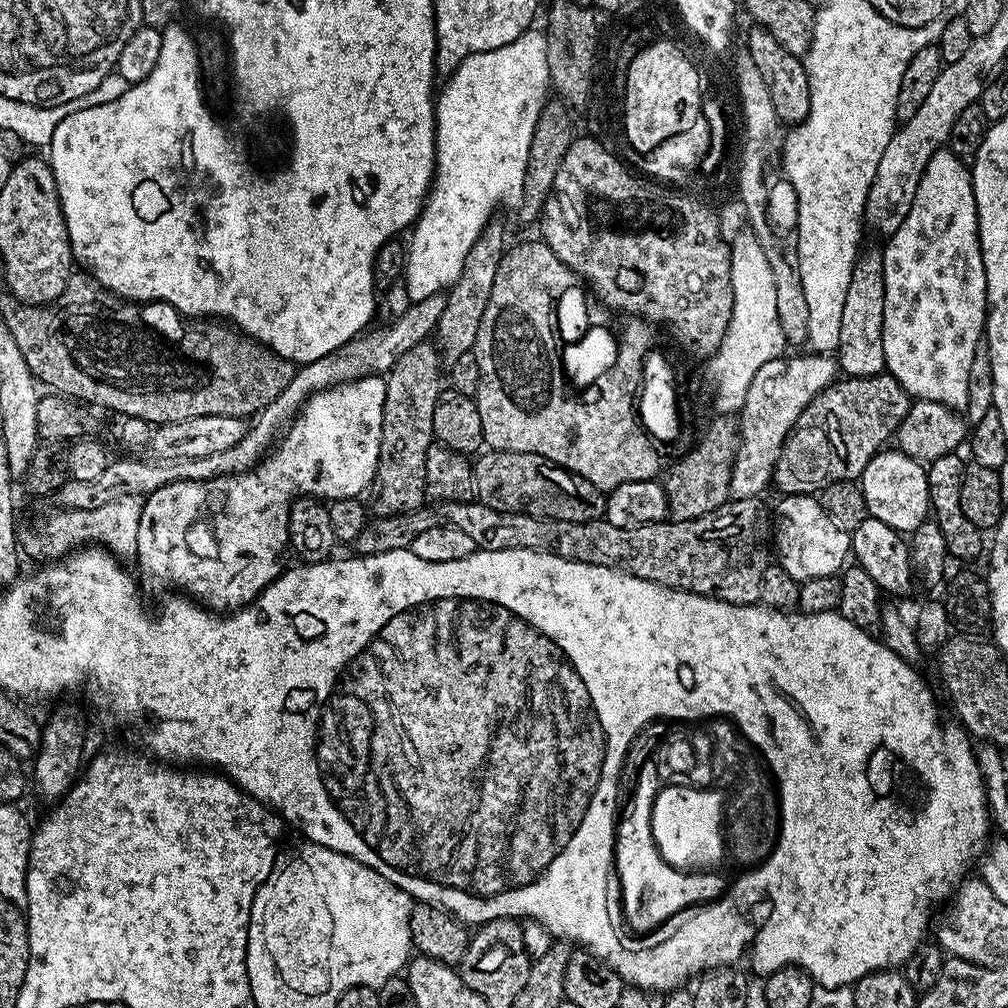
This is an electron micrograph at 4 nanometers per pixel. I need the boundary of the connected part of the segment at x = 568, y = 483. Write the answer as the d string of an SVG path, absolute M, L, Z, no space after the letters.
M489 449L473 461L473 468L477 501L491 509L517 513L532 519L544 519L556 524L562 521L581 524L604 517L607 500L605 493L541 455Z

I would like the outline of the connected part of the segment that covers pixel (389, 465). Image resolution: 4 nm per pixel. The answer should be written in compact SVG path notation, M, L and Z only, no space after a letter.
M432 342L406 350L386 374L386 398L382 410L382 438L378 466L370 489L373 517L397 516L426 503L426 454L434 442L434 406L442 391L440 353Z

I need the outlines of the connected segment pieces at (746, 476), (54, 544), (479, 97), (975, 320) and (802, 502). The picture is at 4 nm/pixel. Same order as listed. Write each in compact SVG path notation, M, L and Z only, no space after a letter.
M785 355L766 362L750 382L744 407L738 413L740 443L736 460L732 464L732 481L729 497L734 500L751 500L761 495L764 487L772 484L772 471L778 462L778 454L802 410L838 376L838 365L831 355Z
M123 496L114 498L114 502L106 502L106 506L98 506L98 510L56 510L49 520L41 522L38 532L28 532L25 536L23 533L22 544L32 552L48 556L44 558L63 558L77 546L103 546L113 556L128 562L138 550L138 522L143 509L144 500L141 497Z
M536 31L524 32L514 42L498 50L470 54L447 77L445 84L448 85L439 89L436 100L436 174L420 217L411 229L412 241L406 244L407 267L402 287L408 291L409 301L447 293L458 274L462 274L470 246L478 242L488 221L493 219L496 203L501 200L504 204L516 206L523 197L531 139L534 138L539 114L550 96L546 62L548 37L543 31Z
M941 150L926 162L926 170L922 174L922 182L918 182L918 194L914 194L914 202L910 206L910 214L906 214L906 222L898 226L898 230L887 237L883 245L884 285L886 286L886 306L882 318L882 351L886 354L885 369L907 390L909 396L918 400L942 402L942 406L953 410L964 410L968 407L968 391L970 390L970 366L974 363L974 354L982 347L986 336L988 319L988 287L986 286L986 270L982 262L980 249L980 231L978 230L978 214L976 199L972 189L972 173L969 165L950 150Z
M792 495L780 498L772 514L774 550L777 561L798 582L810 578L837 575L851 555L851 533L838 527L825 510L823 503L813 495Z

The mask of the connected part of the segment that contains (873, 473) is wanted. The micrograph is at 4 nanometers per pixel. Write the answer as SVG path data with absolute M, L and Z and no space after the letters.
M881 450L866 466L858 481L871 519L886 522L901 534L910 534L930 518L932 499L928 489L928 473L919 460L899 450Z

